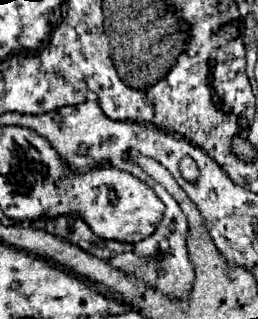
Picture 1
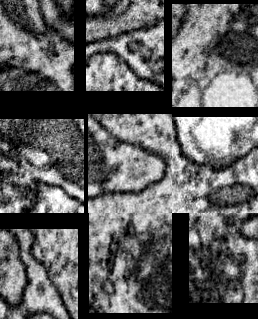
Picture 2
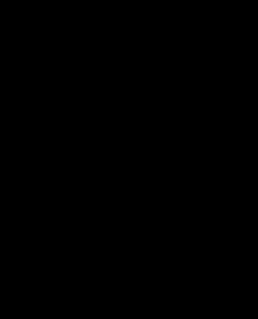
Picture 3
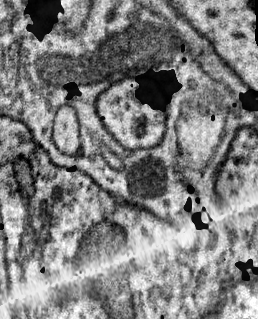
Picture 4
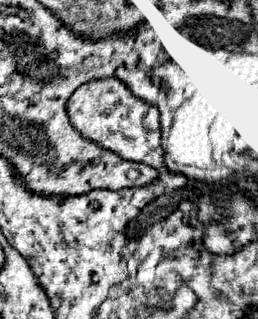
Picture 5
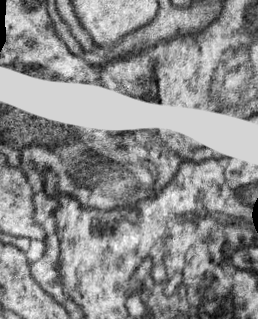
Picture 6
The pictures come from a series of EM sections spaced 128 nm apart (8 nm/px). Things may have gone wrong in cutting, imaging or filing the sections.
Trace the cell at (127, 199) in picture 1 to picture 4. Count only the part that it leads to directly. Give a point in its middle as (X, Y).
(133, 110)

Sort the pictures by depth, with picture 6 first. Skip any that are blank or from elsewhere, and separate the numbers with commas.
6, 2, 5, 4, 1

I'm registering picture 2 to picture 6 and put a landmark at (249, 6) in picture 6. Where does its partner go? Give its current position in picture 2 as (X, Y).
(243, 35)

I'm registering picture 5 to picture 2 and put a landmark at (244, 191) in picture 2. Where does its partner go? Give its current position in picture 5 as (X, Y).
(231, 193)

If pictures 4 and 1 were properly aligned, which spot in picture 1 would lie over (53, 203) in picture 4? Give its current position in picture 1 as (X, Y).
(194, 107)

